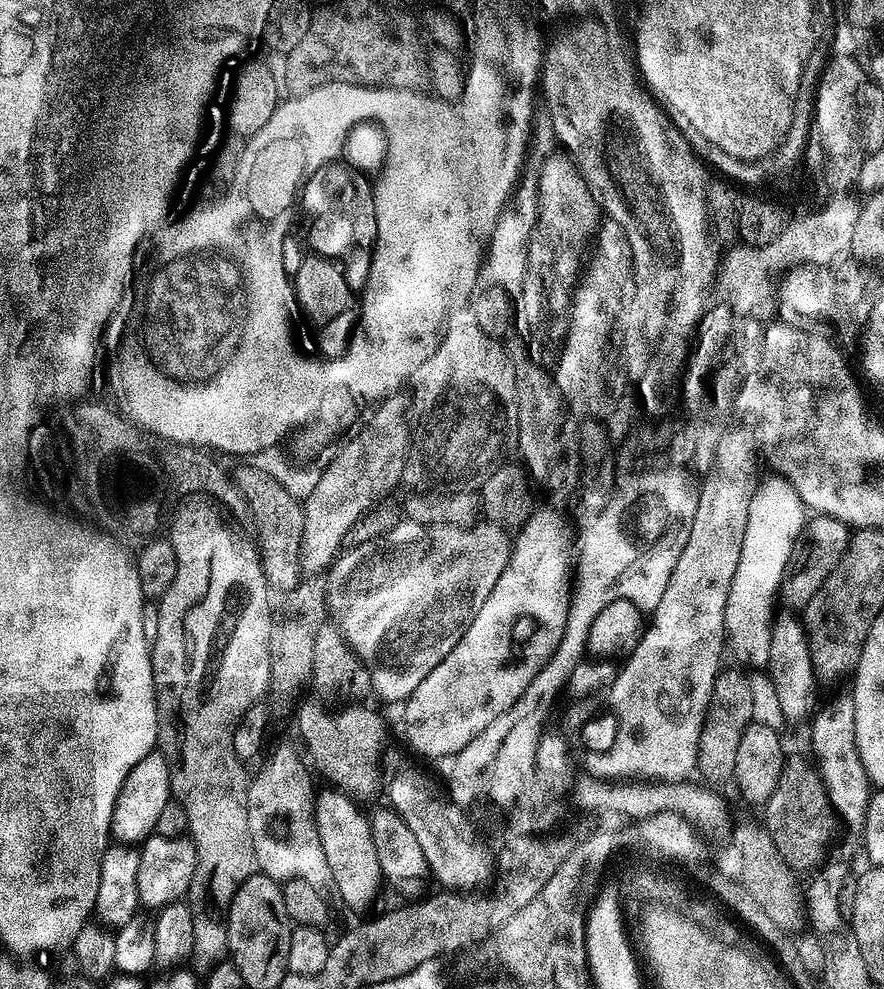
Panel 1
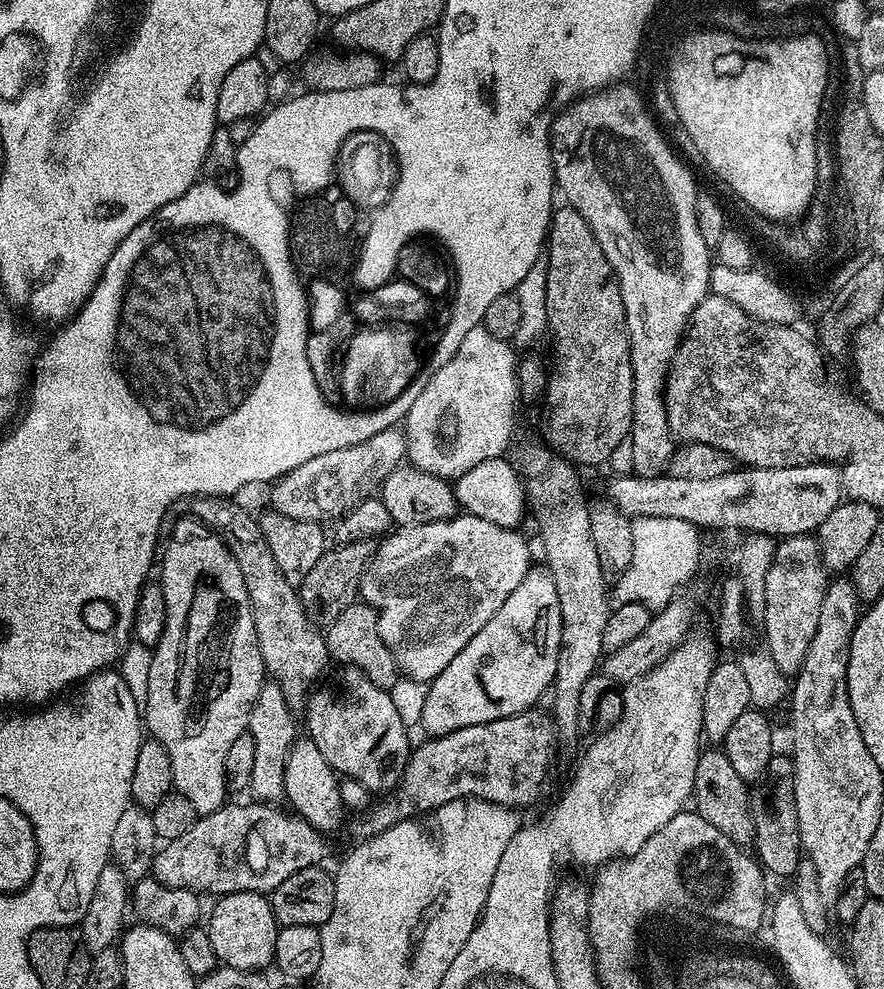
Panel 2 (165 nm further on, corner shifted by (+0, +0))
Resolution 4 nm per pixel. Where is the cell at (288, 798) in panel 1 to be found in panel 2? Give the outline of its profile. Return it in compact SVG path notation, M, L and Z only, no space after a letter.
M265 682L260 687L258 698L250 710L247 732L254 738L254 774L250 785L255 799L260 802L280 802L285 799L284 775L288 751L298 739L294 710L286 702L280 685Z

